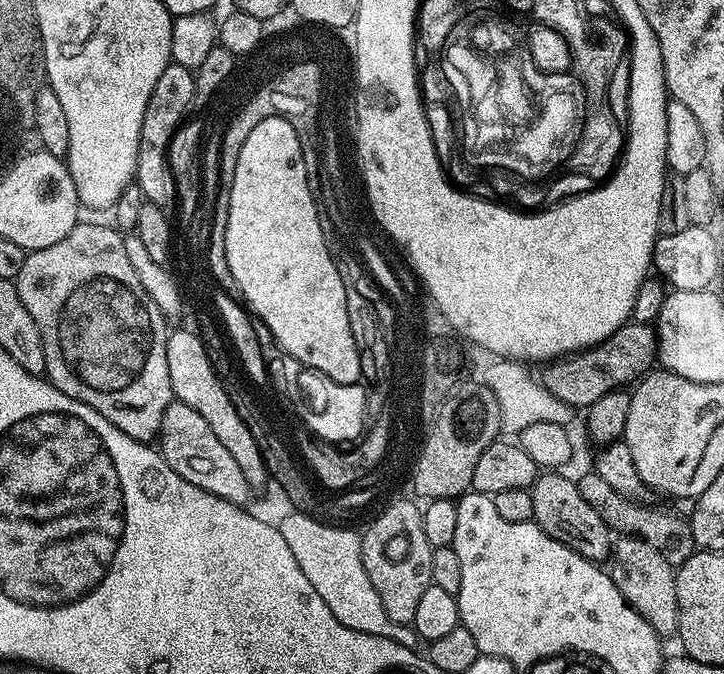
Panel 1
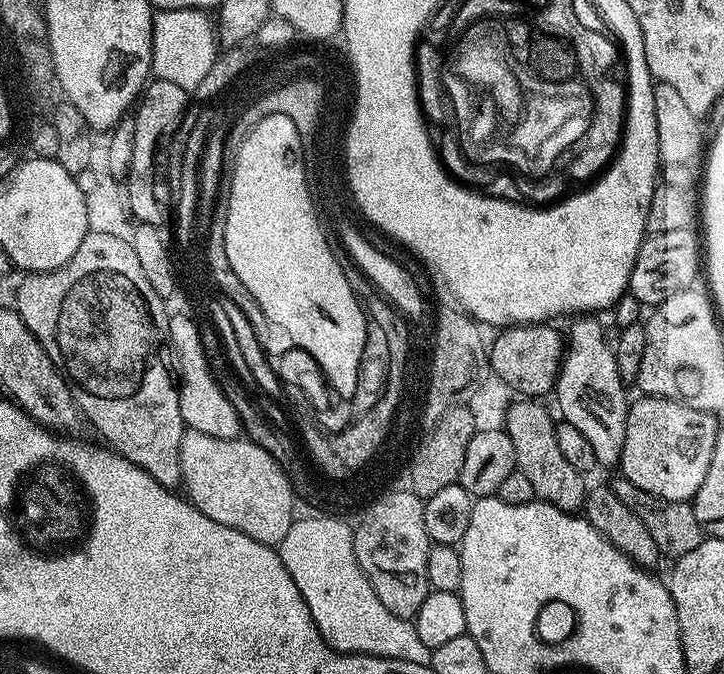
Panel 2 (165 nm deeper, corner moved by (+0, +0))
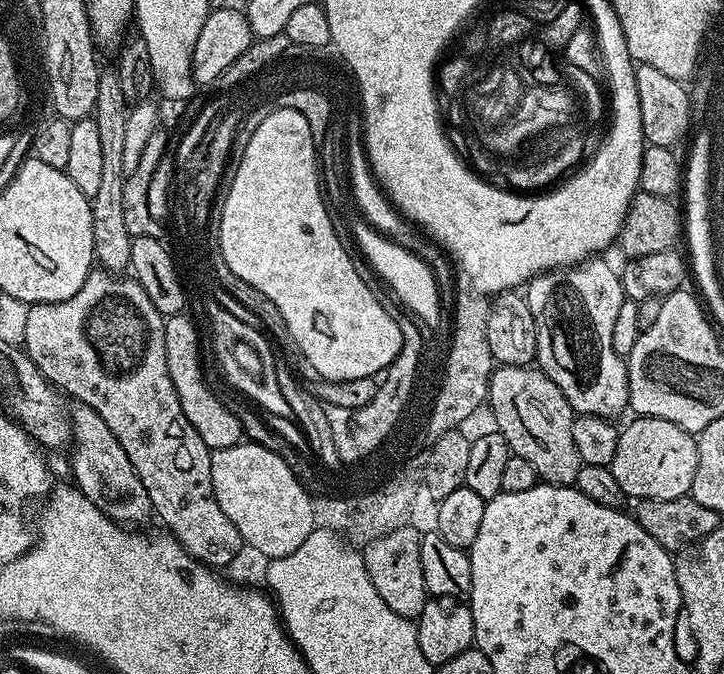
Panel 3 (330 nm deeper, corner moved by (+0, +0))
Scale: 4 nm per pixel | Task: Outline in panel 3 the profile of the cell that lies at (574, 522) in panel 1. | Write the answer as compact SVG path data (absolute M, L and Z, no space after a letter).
M499 365L492 371L487 403L494 411L497 432L508 444L509 451L533 466L545 484L571 487L582 466L574 447L573 422L576 414L562 390L536 366Z

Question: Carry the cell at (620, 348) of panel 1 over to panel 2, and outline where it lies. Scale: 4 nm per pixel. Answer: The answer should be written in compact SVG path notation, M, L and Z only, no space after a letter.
M548 322L539 324L513 324L497 331L490 349L492 375L498 377L513 393L524 398L544 398L556 387L556 375L560 372L560 363L564 360L566 340L560 332Z

